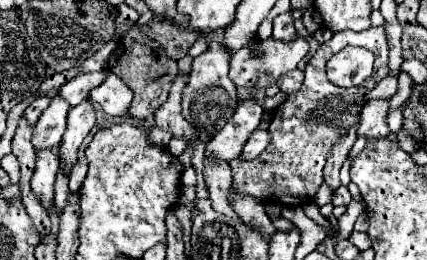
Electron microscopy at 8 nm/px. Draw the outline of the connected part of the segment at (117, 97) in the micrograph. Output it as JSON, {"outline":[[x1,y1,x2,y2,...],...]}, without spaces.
{"outline":[[109,73,107,83,99,85,99,89,93,89,89,93,89,99,99,103,107,115,129,117,129,105,133,99,133,91,129,89,129,85,125,81,121,81,113,73]]}

